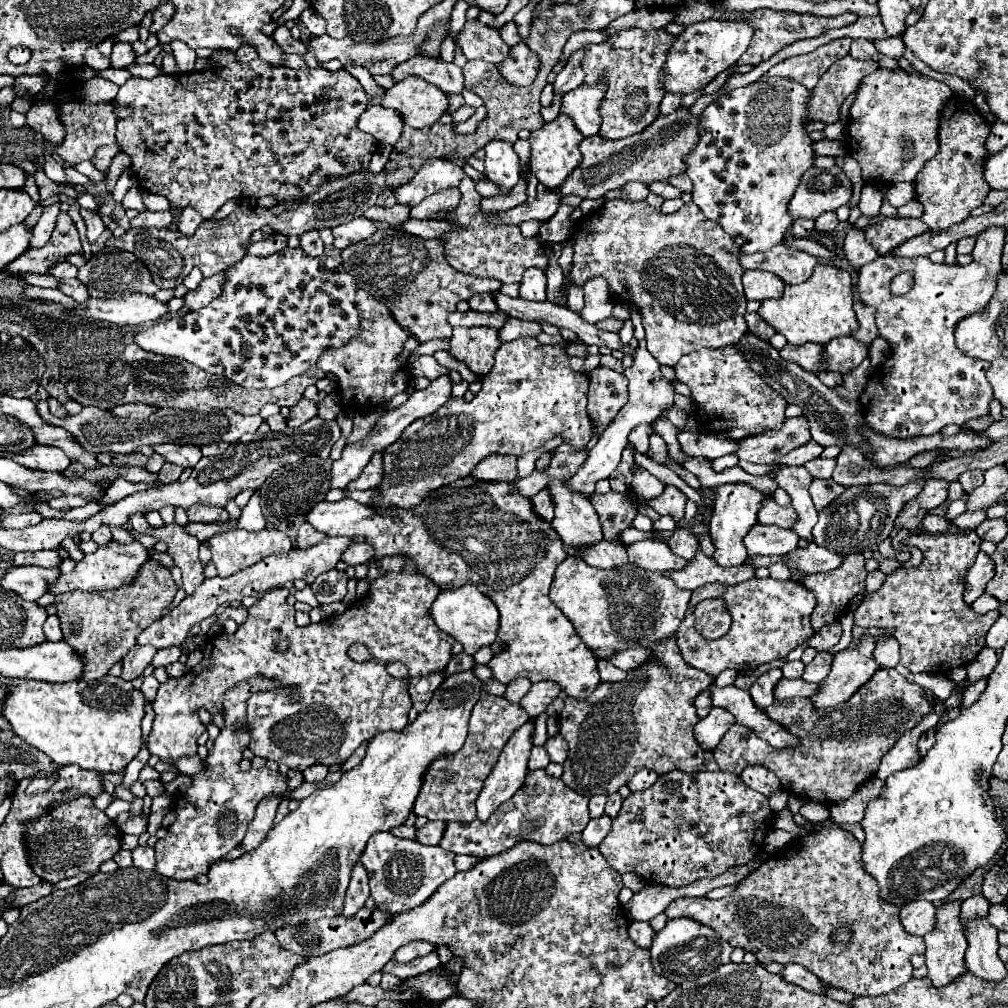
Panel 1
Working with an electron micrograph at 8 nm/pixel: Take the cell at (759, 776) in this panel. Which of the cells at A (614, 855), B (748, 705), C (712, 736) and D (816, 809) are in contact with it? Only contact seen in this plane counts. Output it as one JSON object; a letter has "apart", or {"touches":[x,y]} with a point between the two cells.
{"A":{"touches":[751,787]},"B":"apart","C":"apart","D":"apart"}

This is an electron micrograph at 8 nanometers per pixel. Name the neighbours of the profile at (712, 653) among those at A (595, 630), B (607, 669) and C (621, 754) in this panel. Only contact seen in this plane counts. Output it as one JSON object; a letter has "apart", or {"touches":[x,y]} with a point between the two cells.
{"A":{"touches":[686,612]},"B":"apart","C":{"touches":[689,663]}}

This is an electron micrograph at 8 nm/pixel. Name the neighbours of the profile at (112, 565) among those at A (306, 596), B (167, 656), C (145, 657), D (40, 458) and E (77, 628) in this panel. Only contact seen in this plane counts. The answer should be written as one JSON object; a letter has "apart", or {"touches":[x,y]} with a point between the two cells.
{"A":"apart","B":"apart","C":"apart","D":"apart","E":{"touches":[103,591]}}

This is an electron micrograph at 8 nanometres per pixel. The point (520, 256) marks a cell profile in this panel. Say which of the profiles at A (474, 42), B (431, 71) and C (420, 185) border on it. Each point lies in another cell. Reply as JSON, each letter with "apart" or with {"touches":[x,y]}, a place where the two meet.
{"A":"apart","B":"apart","C":{"touches":[459,180]}}

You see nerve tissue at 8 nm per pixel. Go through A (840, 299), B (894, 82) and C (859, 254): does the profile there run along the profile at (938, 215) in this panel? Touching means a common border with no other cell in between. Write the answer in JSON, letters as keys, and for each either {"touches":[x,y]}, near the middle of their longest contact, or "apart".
{"A":"apart","B":{"touches":[937,139]},"C":"apart"}

